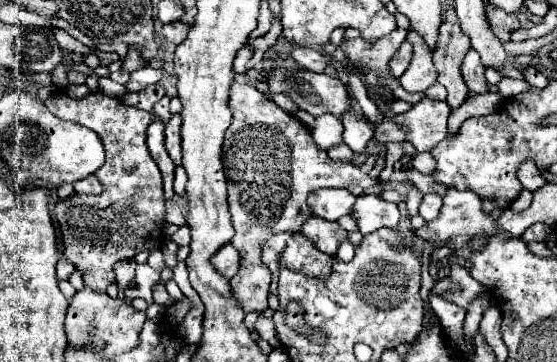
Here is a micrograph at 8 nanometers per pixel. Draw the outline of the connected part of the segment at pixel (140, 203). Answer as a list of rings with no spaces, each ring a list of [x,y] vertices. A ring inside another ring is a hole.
[[[65,91],[55,93],[47,99],[47,109],[61,119],[75,121],[83,127],[93,129],[105,147],[105,163],[97,171],[99,181],[103,183],[103,193],[97,197],[67,197],[61,199],[55,209],[55,221],[61,231],[63,255],[67,261],[83,273],[83,281],[93,291],[105,291],[115,283],[113,265],[117,261],[133,259],[141,251],[155,251],[163,245],[163,179],[159,167],[153,163],[147,145],[145,131],[151,123],[151,113],[125,105],[121,99],[109,97],[101,91],[93,91],[83,99],[71,99]],[[89,207],[99,221],[105,221],[103,227],[89,227]]]

